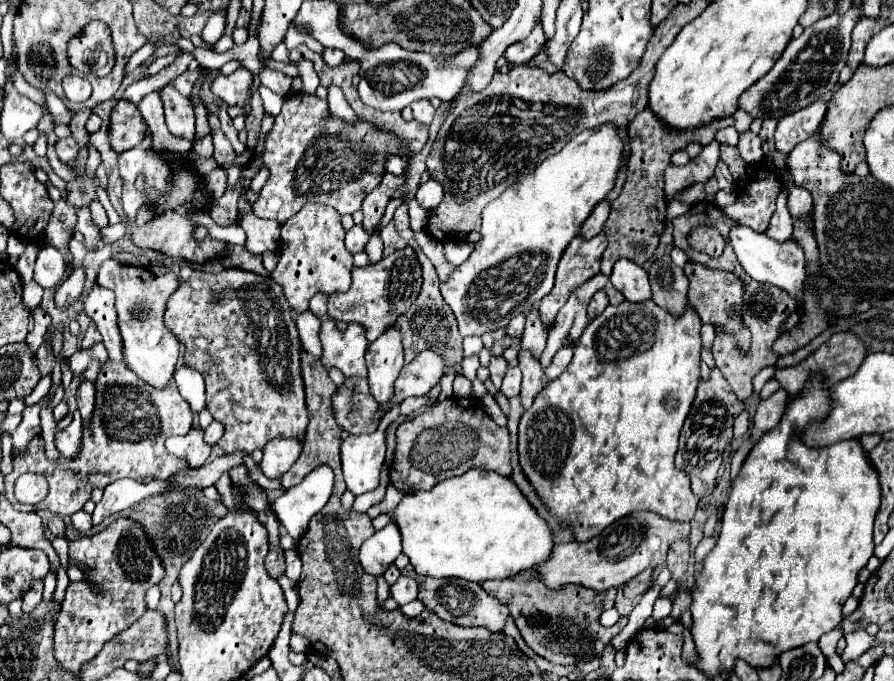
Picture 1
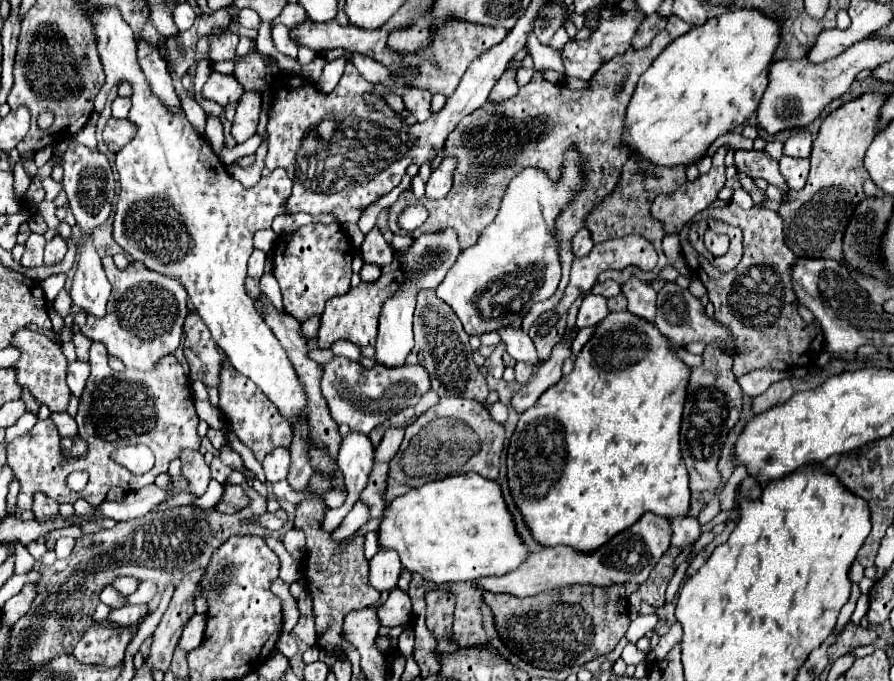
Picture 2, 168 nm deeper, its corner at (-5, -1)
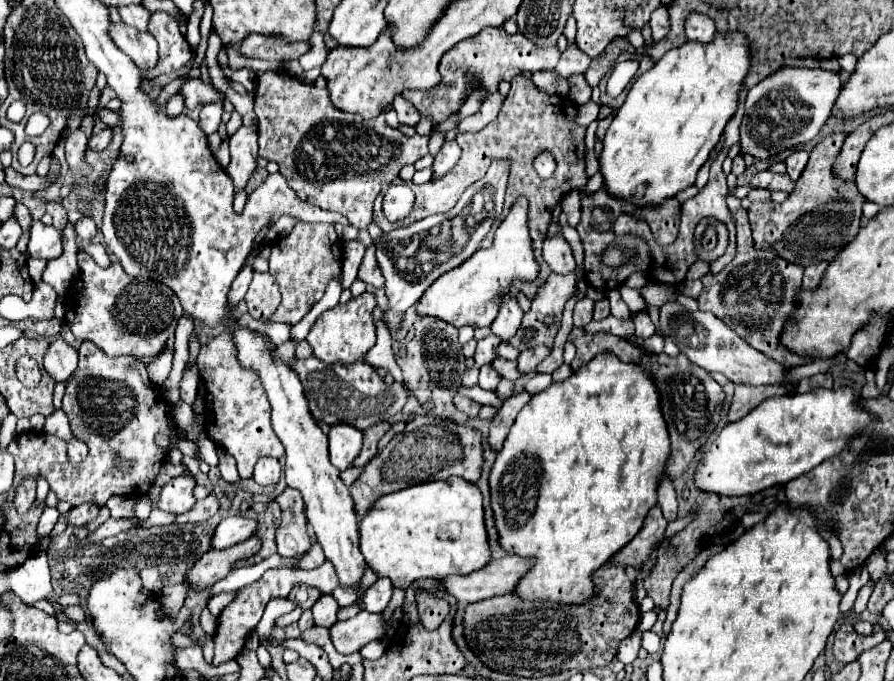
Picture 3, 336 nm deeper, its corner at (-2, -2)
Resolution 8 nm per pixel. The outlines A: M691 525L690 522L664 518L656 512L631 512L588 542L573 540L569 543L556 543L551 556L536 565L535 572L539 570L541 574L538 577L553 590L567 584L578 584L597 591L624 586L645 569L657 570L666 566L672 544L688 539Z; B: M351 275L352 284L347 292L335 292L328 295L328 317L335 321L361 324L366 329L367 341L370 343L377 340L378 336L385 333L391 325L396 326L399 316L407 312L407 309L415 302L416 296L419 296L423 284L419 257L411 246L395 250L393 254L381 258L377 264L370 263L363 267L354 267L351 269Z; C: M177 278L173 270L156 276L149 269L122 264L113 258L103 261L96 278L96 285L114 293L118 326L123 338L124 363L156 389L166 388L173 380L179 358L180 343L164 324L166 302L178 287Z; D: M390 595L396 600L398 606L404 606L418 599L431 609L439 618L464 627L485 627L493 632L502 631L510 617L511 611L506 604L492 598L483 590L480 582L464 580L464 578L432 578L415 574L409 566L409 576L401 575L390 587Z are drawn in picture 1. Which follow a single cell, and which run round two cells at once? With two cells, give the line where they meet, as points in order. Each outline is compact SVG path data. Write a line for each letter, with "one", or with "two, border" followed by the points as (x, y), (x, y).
A: one
B: one
C: one
D: two, border (408, 576), (411, 576), (418, 583), (418, 598)

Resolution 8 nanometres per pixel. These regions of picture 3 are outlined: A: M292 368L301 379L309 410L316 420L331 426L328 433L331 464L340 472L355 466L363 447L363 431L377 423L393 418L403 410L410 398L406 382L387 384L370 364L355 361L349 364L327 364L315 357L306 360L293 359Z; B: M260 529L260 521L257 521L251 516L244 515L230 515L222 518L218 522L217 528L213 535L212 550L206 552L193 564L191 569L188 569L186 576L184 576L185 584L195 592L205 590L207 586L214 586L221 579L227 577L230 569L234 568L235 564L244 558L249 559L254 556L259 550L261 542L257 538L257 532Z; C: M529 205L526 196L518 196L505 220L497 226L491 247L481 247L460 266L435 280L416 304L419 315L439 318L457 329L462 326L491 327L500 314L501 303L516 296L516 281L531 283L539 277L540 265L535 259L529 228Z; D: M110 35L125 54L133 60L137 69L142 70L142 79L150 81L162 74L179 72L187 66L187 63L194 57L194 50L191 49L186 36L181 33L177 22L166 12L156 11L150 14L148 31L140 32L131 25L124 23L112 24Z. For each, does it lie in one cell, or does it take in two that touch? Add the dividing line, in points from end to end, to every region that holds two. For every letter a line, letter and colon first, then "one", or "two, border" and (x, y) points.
A: two, border (331, 426), (350, 424), (362, 431)
B: two, border (255, 535), (221, 549), (212, 549)
C: one
D: two, border (147, 31), (154, 37), (157, 43), (158, 58), (154, 68), (142, 73)

